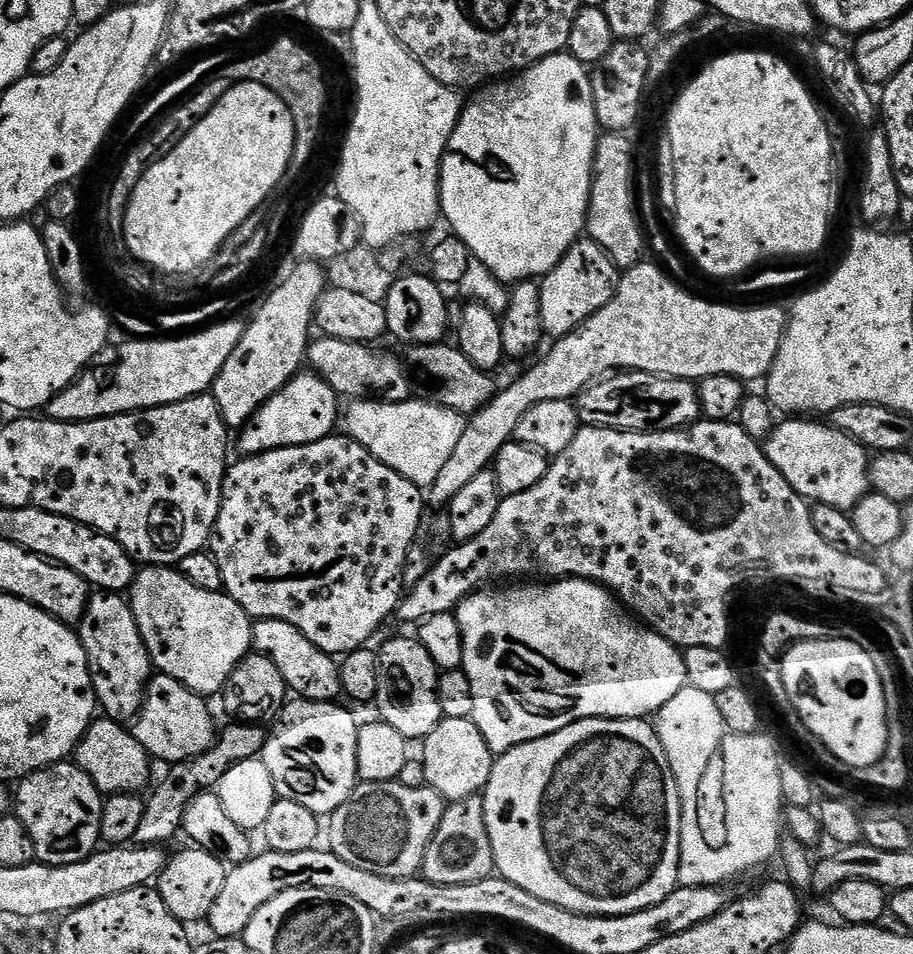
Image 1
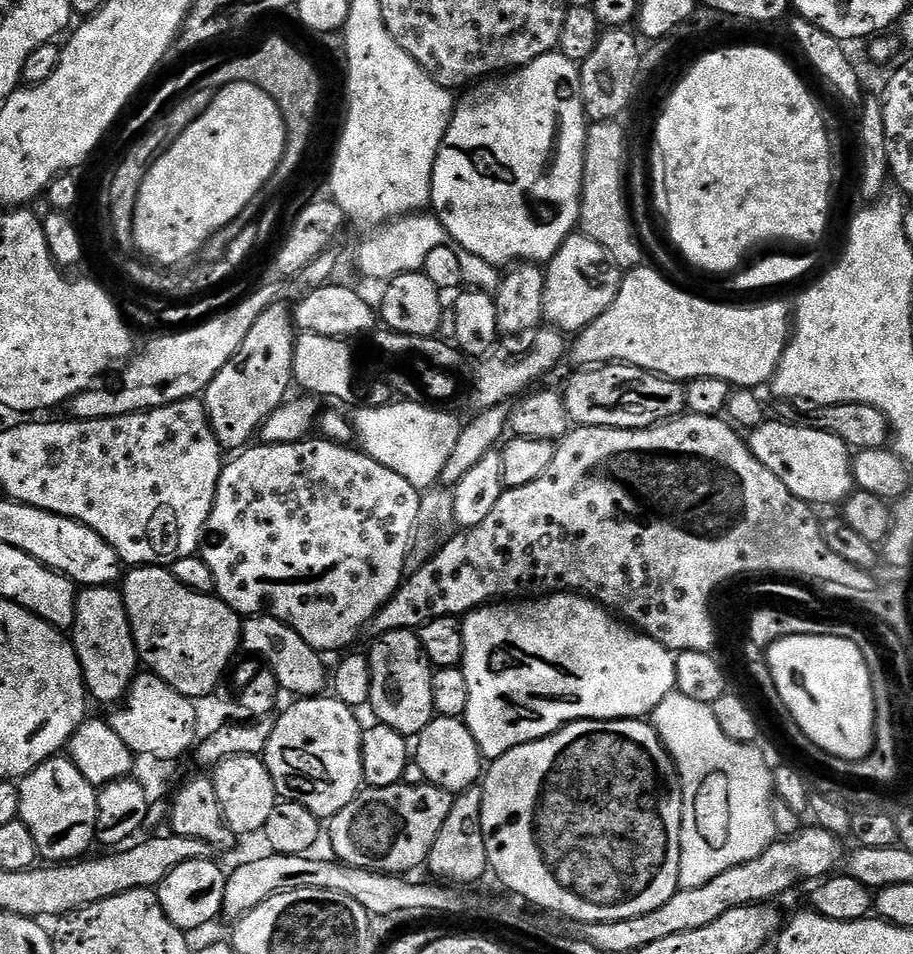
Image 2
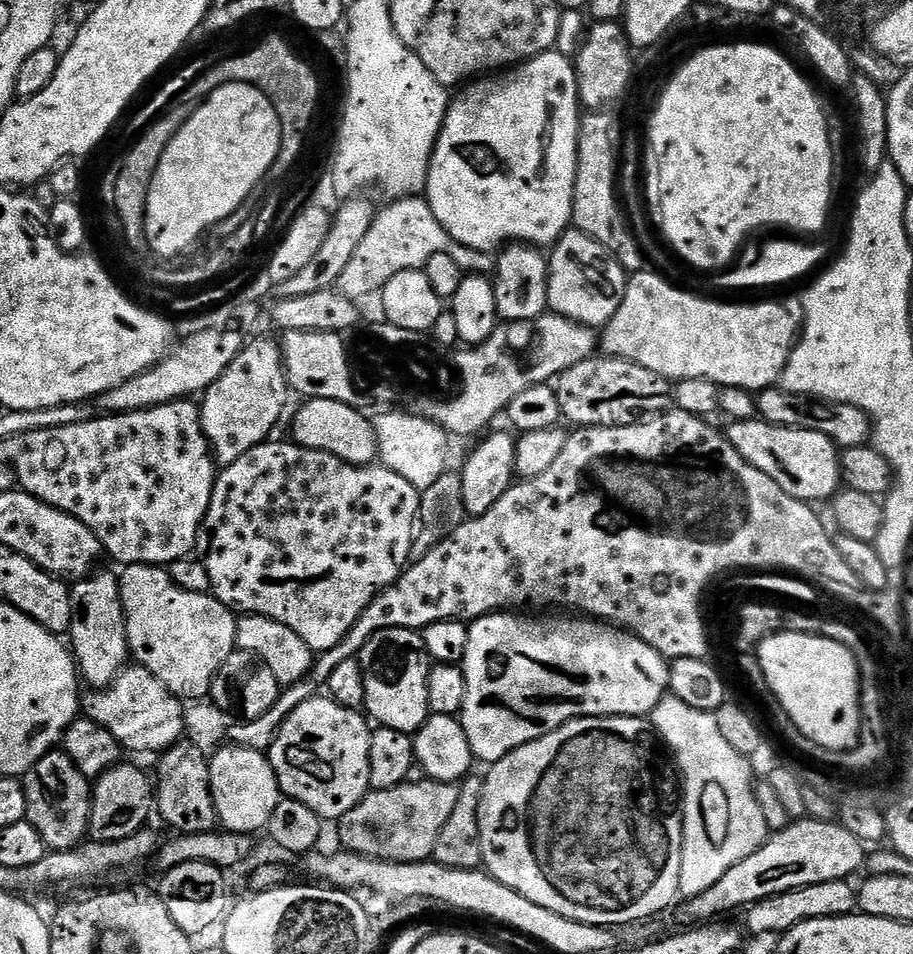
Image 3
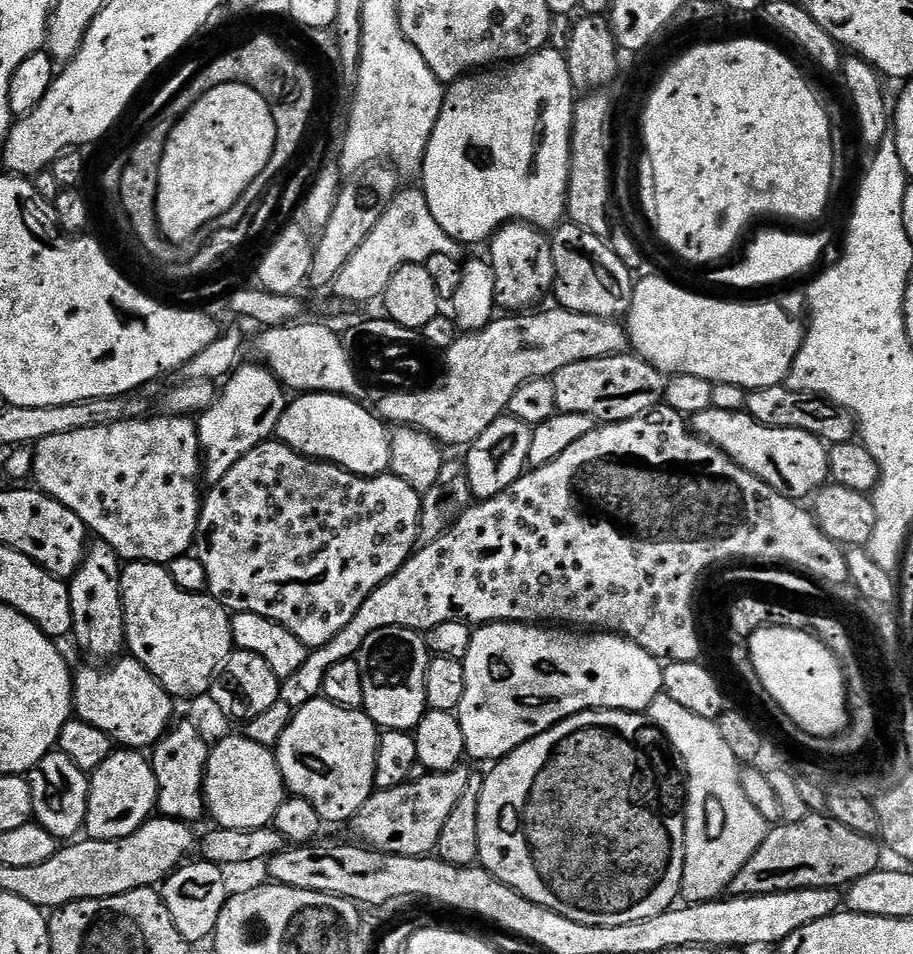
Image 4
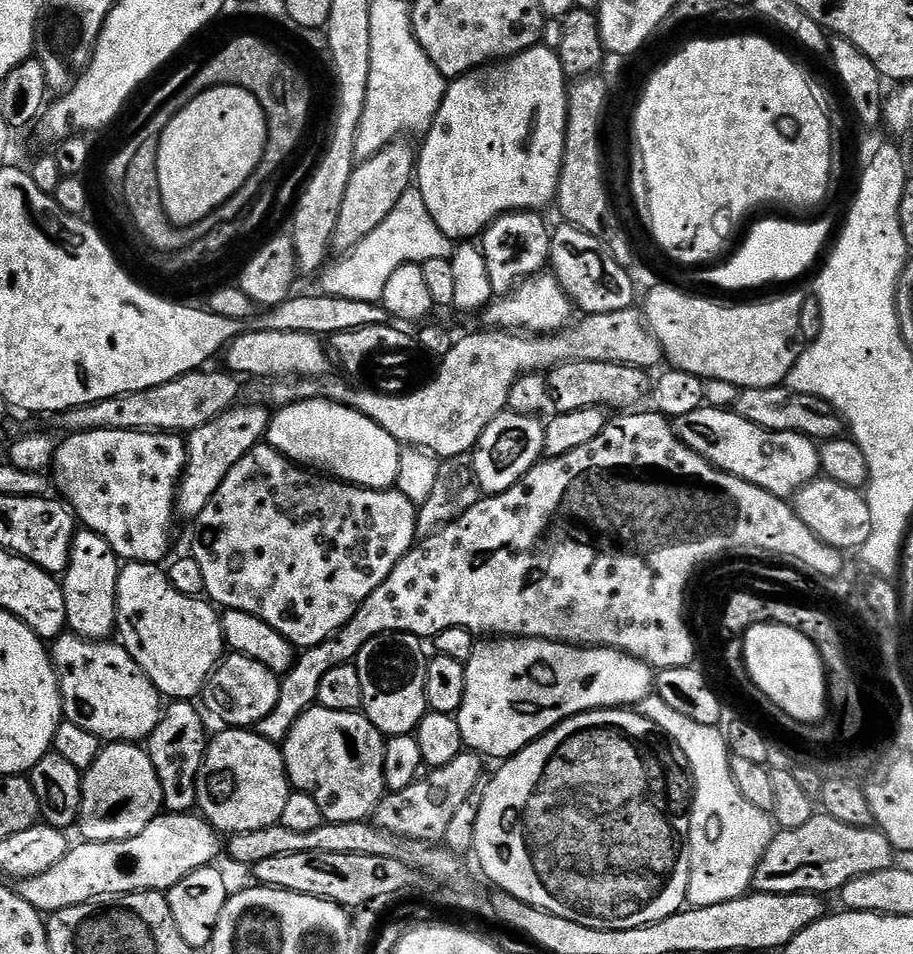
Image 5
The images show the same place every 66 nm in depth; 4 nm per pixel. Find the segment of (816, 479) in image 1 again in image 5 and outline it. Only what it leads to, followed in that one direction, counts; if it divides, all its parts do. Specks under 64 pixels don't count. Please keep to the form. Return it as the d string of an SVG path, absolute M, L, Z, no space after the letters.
M707 406L682 414L674 422L676 437L715 468L734 474L781 498L795 497L799 488L821 475L817 441L797 432L771 432L746 422L735 410Z

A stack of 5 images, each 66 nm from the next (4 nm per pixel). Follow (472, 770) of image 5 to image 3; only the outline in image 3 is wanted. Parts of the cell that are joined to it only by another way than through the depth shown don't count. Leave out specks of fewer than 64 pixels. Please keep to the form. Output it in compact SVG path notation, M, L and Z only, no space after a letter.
M427 778L417 784L405 782L386 790L369 791L358 802L358 806L354 806L354 810L338 821L343 851L371 860L399 864L432 860L438 834L442 834L443 827L458 805L459 792L456 784Z

